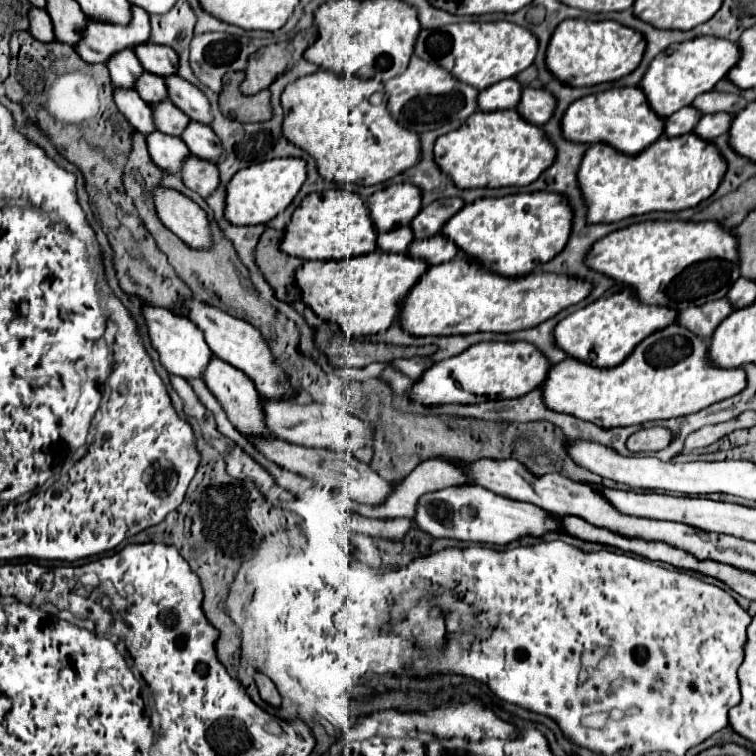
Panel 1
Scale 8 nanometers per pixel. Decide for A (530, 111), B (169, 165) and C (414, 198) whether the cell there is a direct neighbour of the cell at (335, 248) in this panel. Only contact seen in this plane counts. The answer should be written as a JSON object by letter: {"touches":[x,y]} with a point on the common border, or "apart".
{"A":"apart","B":"apart","C":{"touches":[371,216]}}

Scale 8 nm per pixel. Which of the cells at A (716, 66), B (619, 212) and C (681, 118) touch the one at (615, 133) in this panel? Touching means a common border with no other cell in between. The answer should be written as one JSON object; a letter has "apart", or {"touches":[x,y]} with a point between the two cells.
{"A":{"touches":[649,102]},"B":{"touches":[625,152]},"C":{"touches":[664,125]}}

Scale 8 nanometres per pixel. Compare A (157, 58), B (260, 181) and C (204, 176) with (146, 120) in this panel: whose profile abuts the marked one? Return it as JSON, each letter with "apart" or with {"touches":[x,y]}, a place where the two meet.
{"A":"apart","B":"apart","C":"apart"}

